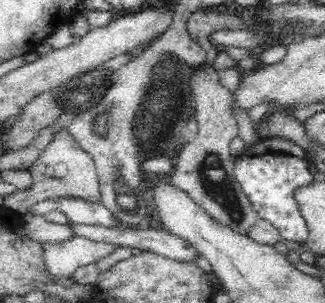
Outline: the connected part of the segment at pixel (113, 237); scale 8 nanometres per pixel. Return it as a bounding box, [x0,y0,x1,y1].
[68,223,198,261]

